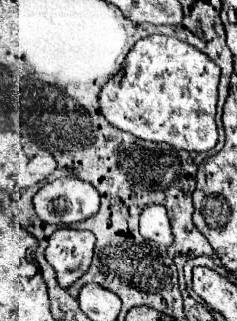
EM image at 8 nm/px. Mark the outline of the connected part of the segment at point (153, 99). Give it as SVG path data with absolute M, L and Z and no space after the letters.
M146 36L138 40L124 60L124 68L116 72L100 90L98 102L104 118L142 140L164 142L174 148L188 152L204 152L216 146L216 100L218 100L218 66L212 64L202 52L196 52L194 46L172 36Z

